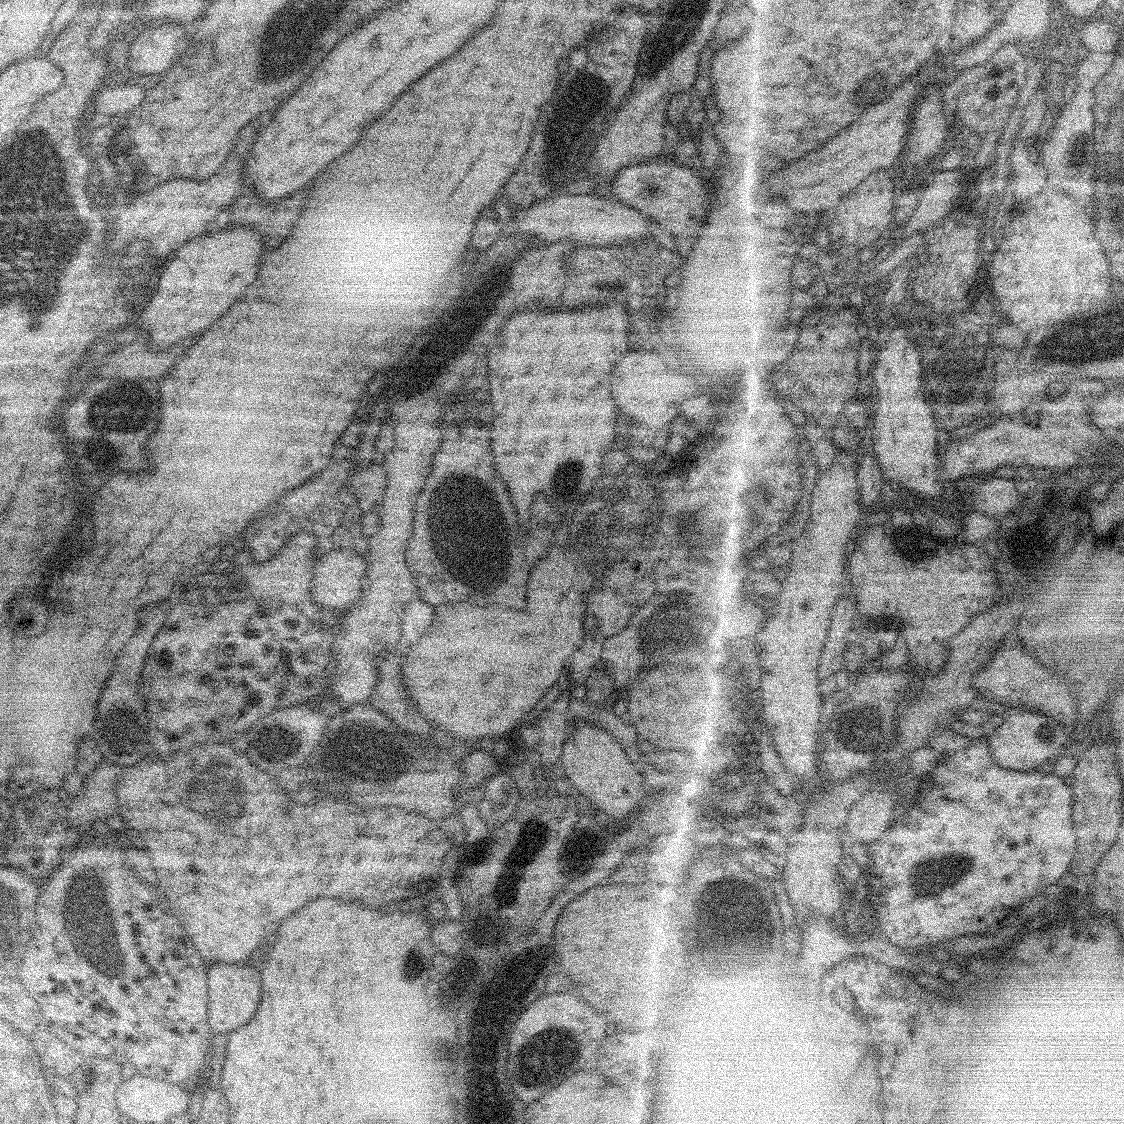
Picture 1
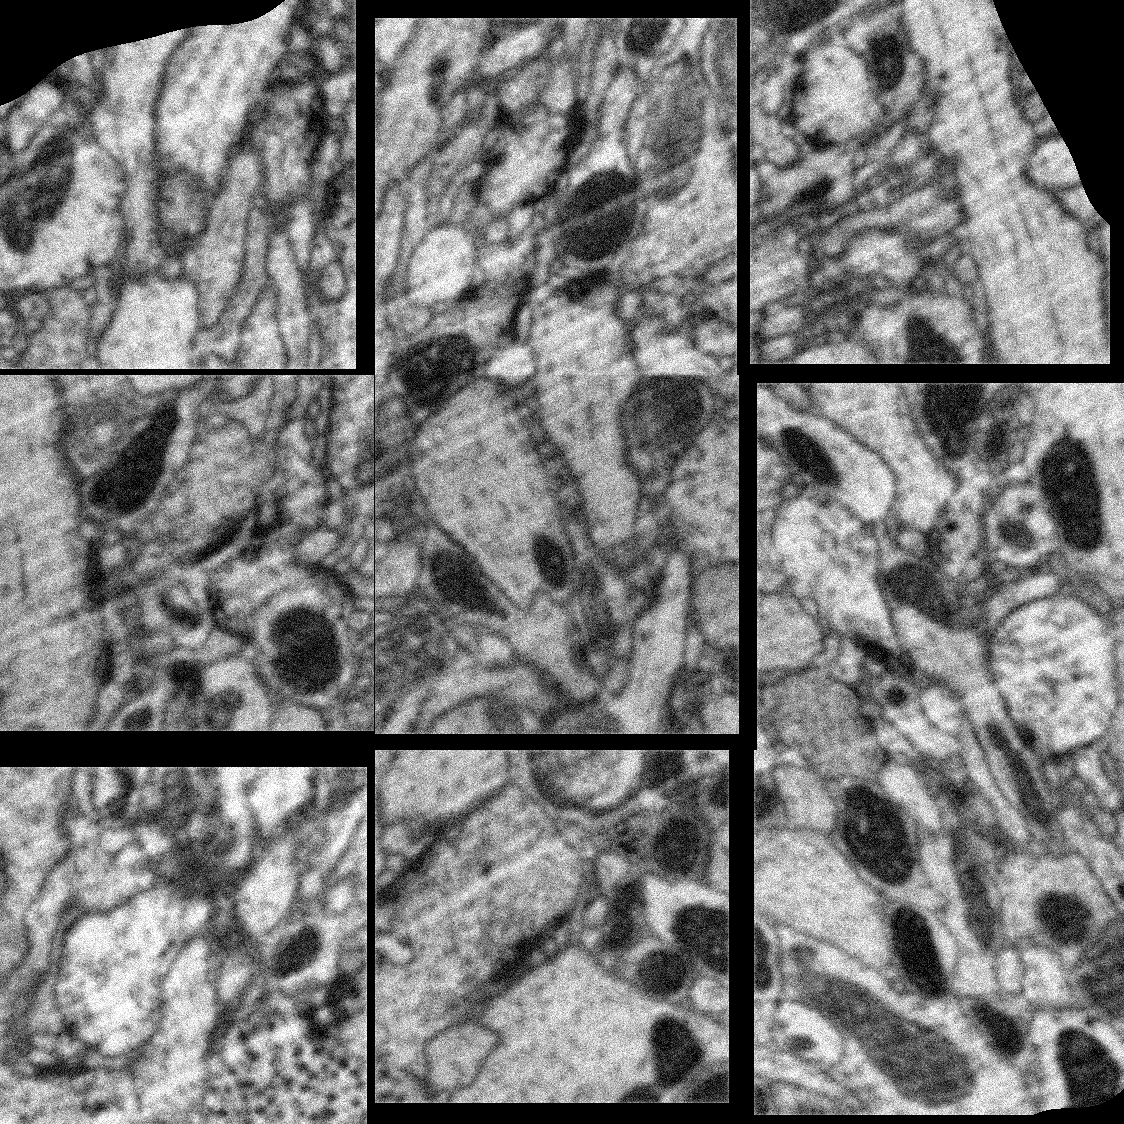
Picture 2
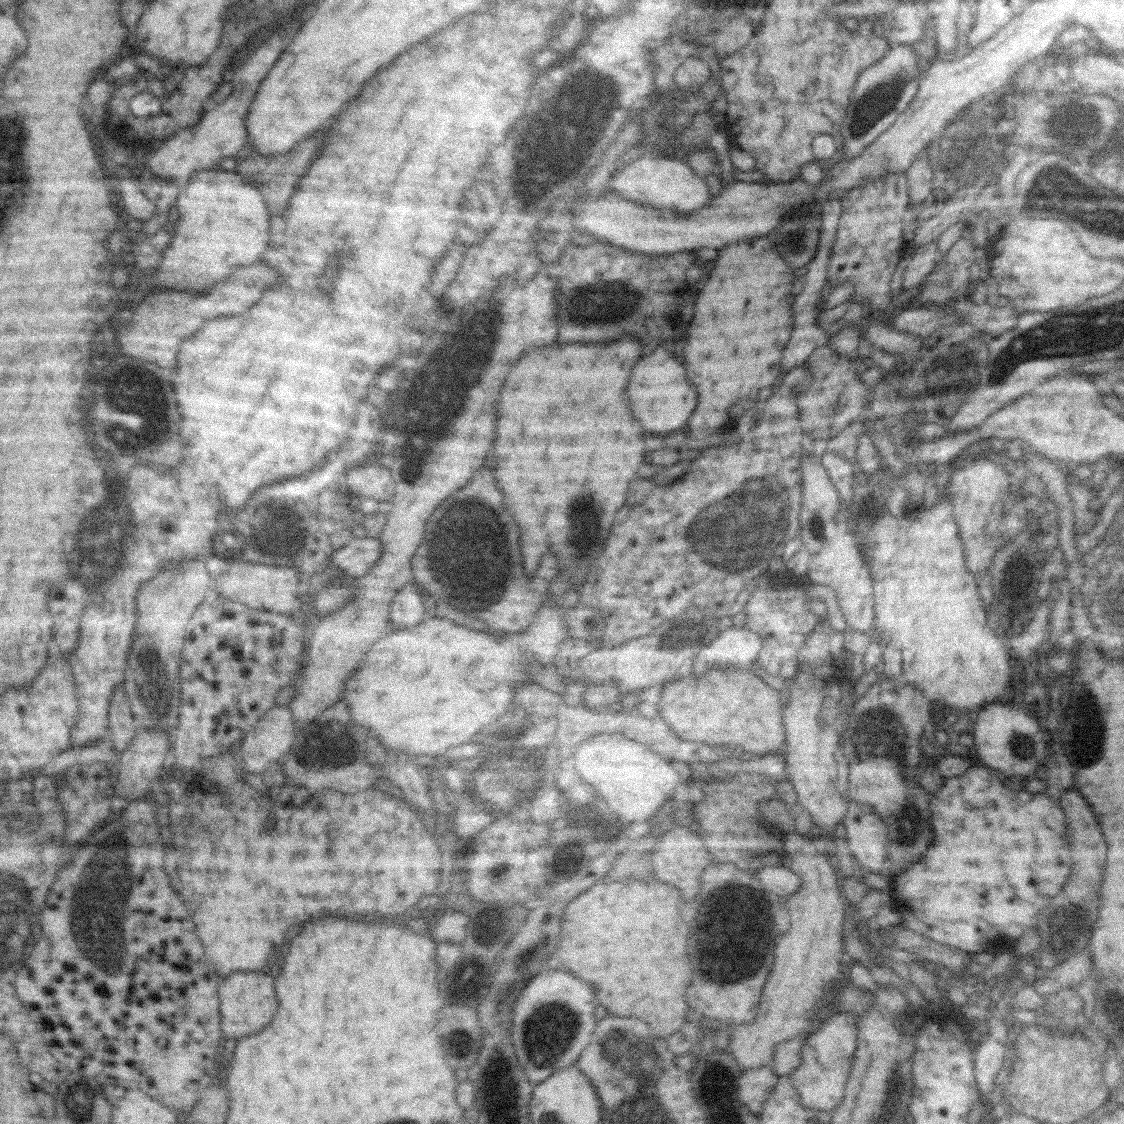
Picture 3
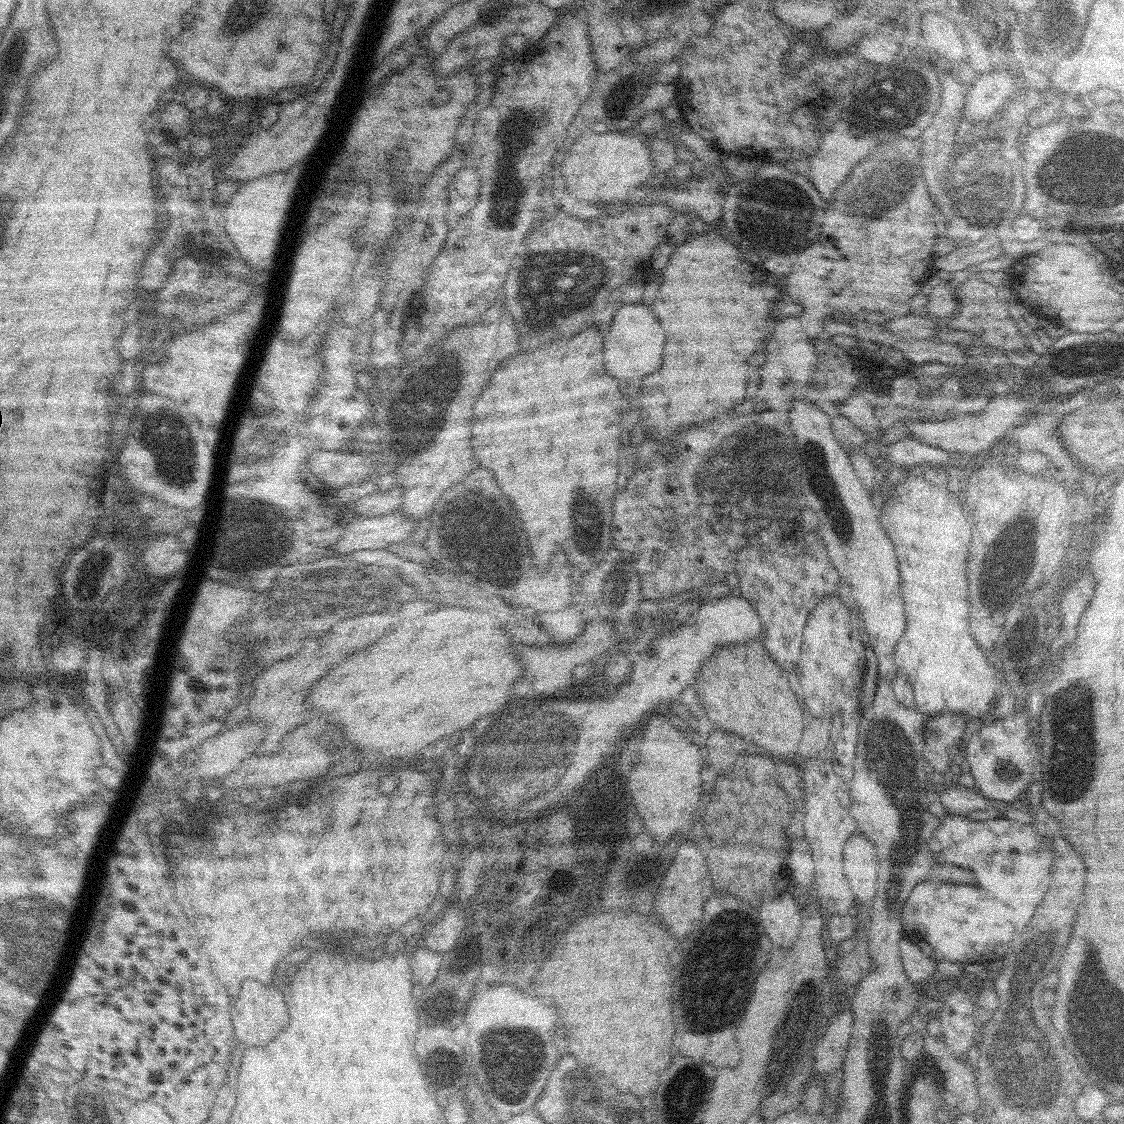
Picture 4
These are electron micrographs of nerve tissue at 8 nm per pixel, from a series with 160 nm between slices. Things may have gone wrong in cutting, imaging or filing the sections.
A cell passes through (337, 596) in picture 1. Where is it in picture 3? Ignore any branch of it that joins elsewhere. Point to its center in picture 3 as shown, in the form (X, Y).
(355, 561)

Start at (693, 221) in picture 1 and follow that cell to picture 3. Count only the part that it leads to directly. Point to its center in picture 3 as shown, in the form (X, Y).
(661, 182)

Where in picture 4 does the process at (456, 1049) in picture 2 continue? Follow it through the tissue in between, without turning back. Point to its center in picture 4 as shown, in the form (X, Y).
(259, 1013)

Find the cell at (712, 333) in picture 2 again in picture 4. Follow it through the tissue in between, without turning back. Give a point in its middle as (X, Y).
(858, 410)

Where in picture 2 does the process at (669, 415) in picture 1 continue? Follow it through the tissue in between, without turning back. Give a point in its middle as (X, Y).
(511, 369)

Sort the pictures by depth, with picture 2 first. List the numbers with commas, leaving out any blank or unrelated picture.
2, 4, 3, 1

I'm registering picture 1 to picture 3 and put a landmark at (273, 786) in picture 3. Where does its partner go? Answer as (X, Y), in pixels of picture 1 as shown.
(272, 797)

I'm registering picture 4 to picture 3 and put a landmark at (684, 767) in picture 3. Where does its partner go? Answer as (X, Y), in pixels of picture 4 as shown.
(704, 749)

